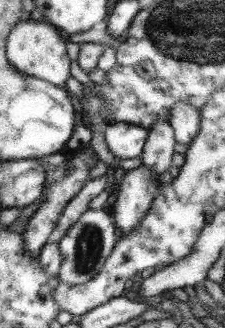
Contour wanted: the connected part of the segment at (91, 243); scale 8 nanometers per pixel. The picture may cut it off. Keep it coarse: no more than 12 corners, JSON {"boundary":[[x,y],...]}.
{"boundary":[[88,208],[61,236],[59,282],[85,284],[115,245],[113,220]]}

